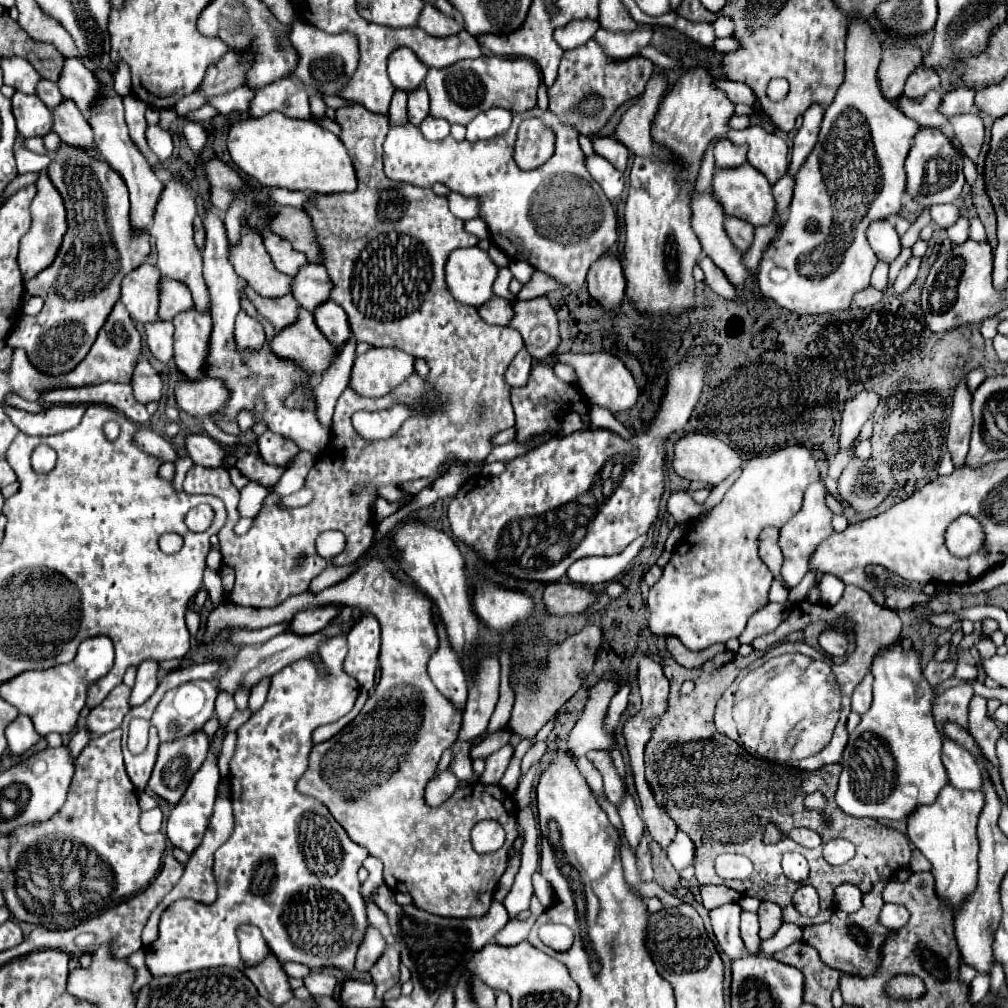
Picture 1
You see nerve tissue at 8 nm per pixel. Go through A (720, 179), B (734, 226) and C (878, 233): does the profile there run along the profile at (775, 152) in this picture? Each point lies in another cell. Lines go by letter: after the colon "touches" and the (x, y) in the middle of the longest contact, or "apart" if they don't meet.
A: touches (760, 172)
B: apart
C: apart

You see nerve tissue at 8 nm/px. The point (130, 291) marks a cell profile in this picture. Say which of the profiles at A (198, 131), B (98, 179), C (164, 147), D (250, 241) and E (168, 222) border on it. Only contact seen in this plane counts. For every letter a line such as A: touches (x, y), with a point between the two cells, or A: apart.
A: apart
B: touches (124, 276)
C: apart
D: apart
E: touches (159, 270)

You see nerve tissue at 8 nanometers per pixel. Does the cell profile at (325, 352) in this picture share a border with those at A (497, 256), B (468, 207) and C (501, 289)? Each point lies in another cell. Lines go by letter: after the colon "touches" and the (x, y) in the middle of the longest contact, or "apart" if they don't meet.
A: apart
B: apart
C: apart

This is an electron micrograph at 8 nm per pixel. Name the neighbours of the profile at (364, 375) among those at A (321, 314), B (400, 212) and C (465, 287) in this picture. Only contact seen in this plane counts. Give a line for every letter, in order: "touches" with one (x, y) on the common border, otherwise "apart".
A: apart
B: touches (381, 396)
C: apart

